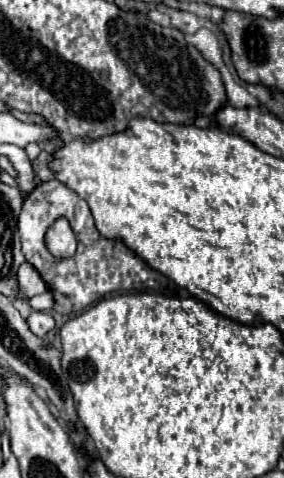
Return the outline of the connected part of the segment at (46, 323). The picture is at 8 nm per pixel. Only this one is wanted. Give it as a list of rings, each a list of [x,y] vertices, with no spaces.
[[[33,311],[27,319],[29,323],[29,329],[37,335],[37,337],[45,337],[53,327],[55,327],[55,321],[49,313],[43,313],[43,311]]]

